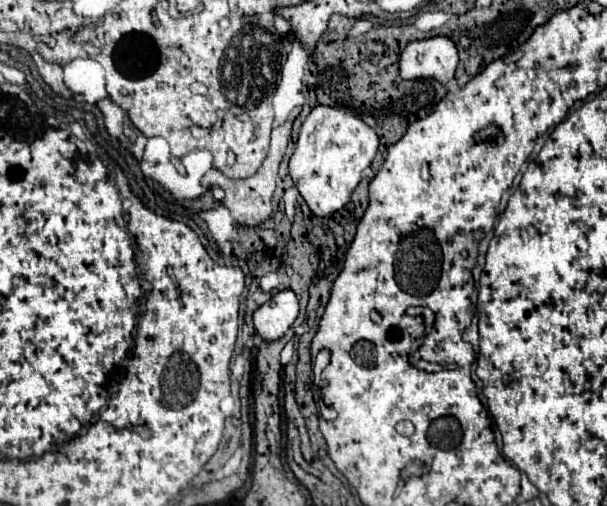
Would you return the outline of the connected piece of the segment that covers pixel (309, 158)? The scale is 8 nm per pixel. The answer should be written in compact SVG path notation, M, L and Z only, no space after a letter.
M316 106L310 112L310 116L306 118L306 122L302 124L294 154L290 158L290 176L292 176L298 192L310 206L310 210L316 216L330 216L330 214L342 210L350 202L354 188L361 181L362 170L370 166L376 152L378 152L378 136L368 124L364 124L360 118L352 116L346 110L332 108L332 106Z

